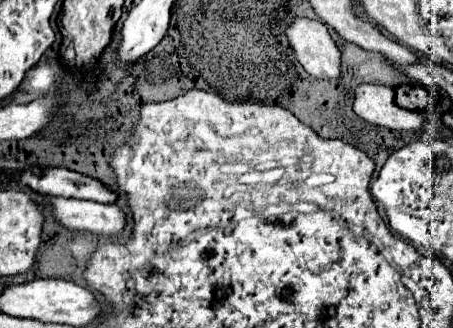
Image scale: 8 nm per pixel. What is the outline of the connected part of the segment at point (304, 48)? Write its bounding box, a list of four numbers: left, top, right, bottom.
[287,19,341,79]

